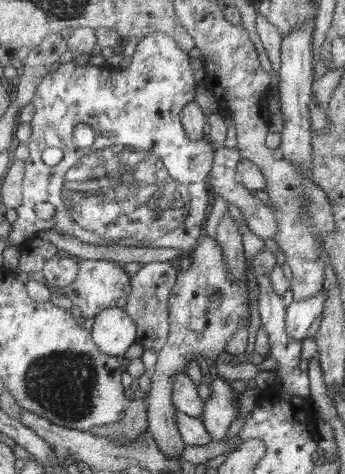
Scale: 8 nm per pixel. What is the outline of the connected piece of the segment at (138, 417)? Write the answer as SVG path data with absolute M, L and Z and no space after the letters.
M133 395L128 403L126 417L116 423L106 423L91 427L90 434L99 437L106 437L110 440L131 440L140 435L144 429L147 429L147 407L143 397Z

